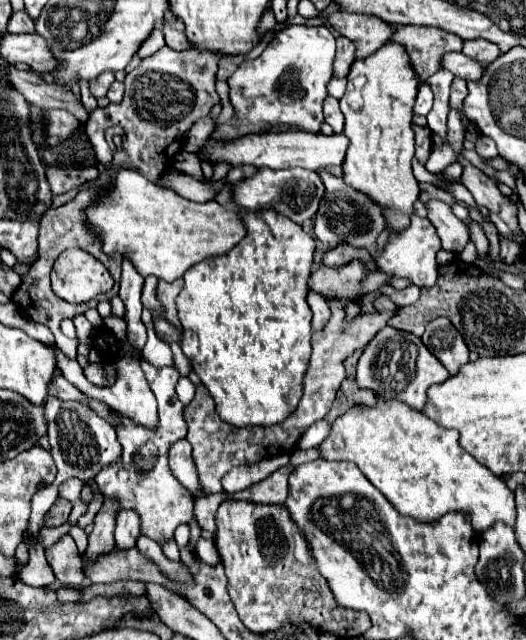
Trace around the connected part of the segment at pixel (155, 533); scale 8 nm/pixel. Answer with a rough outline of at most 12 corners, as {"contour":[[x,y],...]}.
{"contour":[[176,368],[142,370],[158,402],[148,430],[120,416],[122,460],[94,476],[160,544],[194,516],[168,468],[186,436]]}

